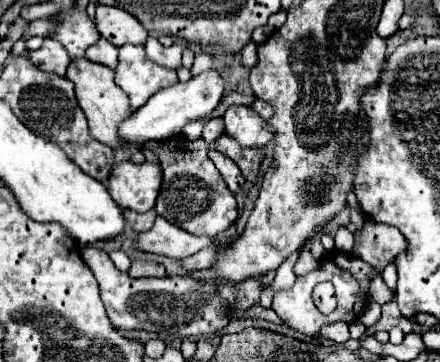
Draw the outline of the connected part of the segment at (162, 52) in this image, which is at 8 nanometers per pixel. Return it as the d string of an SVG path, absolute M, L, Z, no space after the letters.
M150 35L144 43L144 49L146 49L146 55L148 59L152 59L154 63L162 65L162 67L168 67L168 69L178 69L182 63L182 47L178 43L170 45L170 47L164 47L160 45L160 41Z

